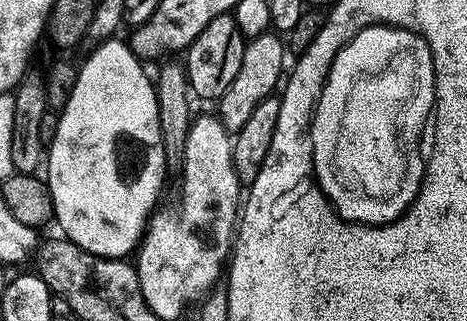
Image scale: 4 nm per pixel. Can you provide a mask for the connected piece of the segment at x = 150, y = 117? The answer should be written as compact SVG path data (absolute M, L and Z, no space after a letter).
M111 38L104 40L97 46L91 47L90 57L77 69L75 85L72 86L70 96L67 98L66 107L63 108L58 117L58 129L54 139L48 144L48 159L44 164L45 183L50 190L50 197L54 203L53 219L58 220L62 227L61 235L70 241L74 241L84 251L92 255L104 257L126 258L137 249L143 232L146 231L147 223L152 213L159 207L158 195L162 192L162 183L168 177L166 156L161 140L160 118L158 117L157 94L155 92L155 81L152 76L145 72L143 61L138 59L137 54L130 48L125 39Z

